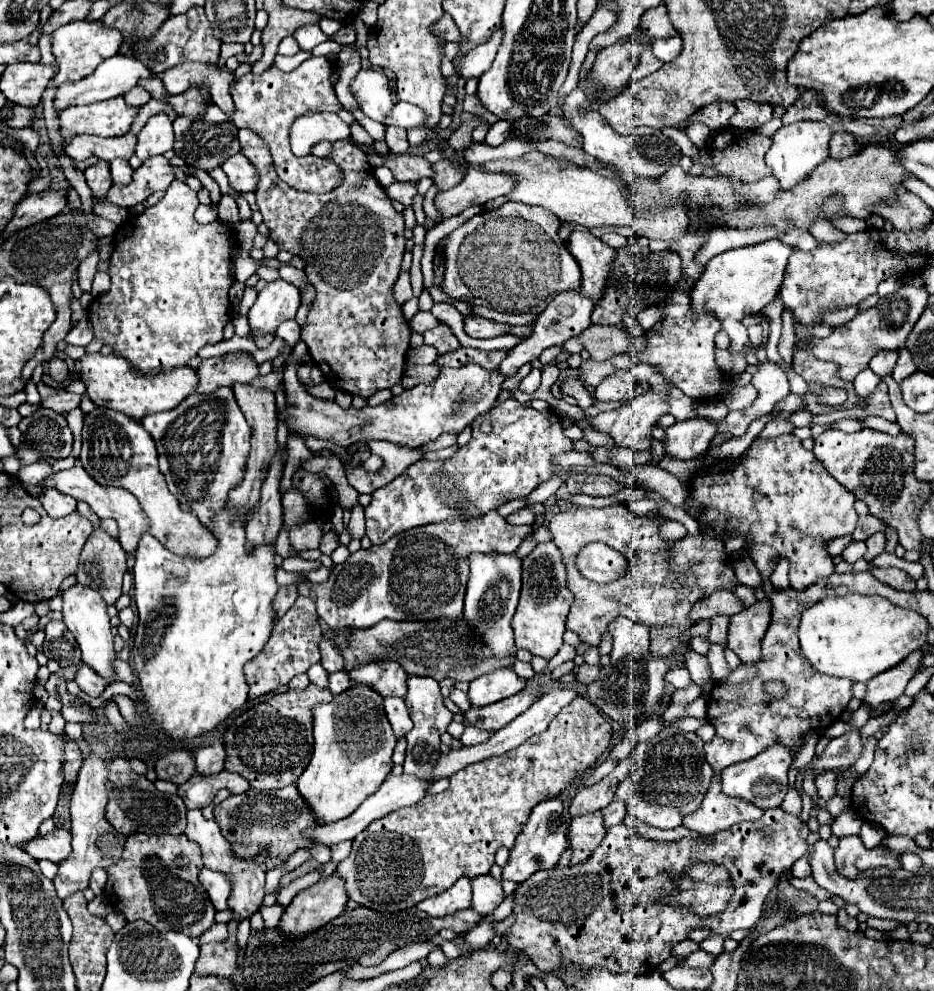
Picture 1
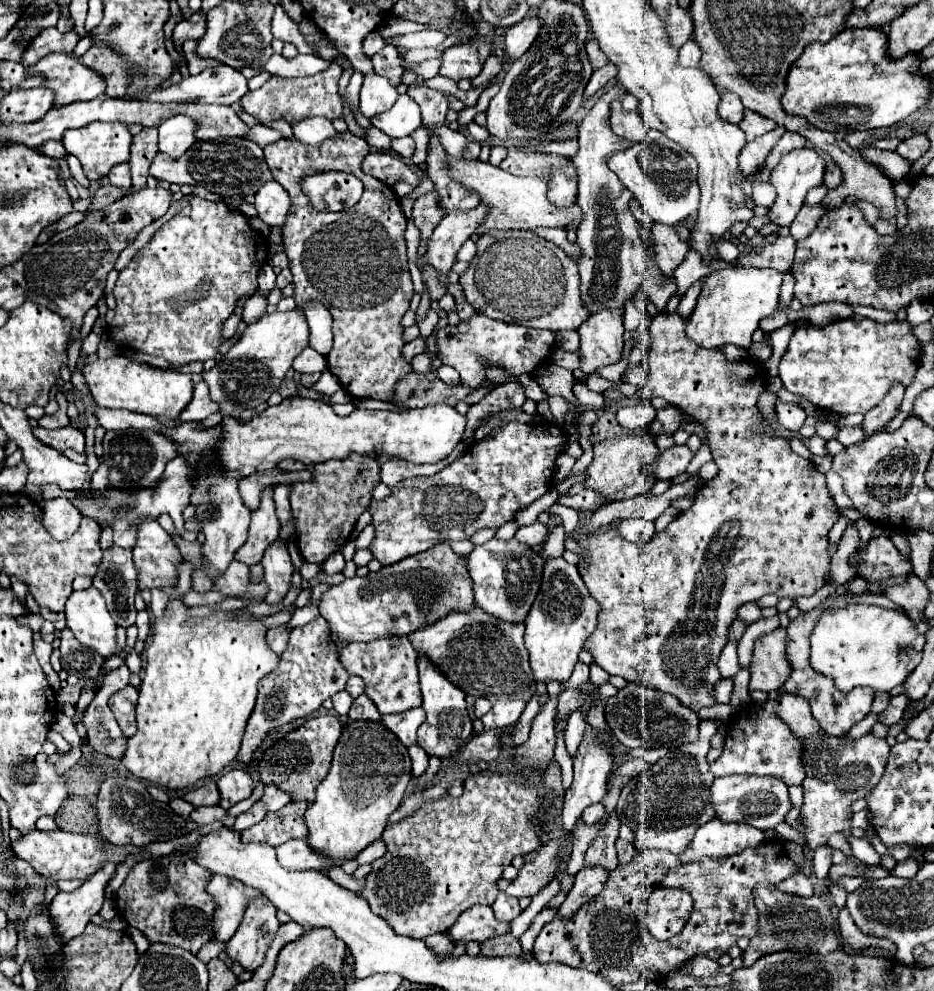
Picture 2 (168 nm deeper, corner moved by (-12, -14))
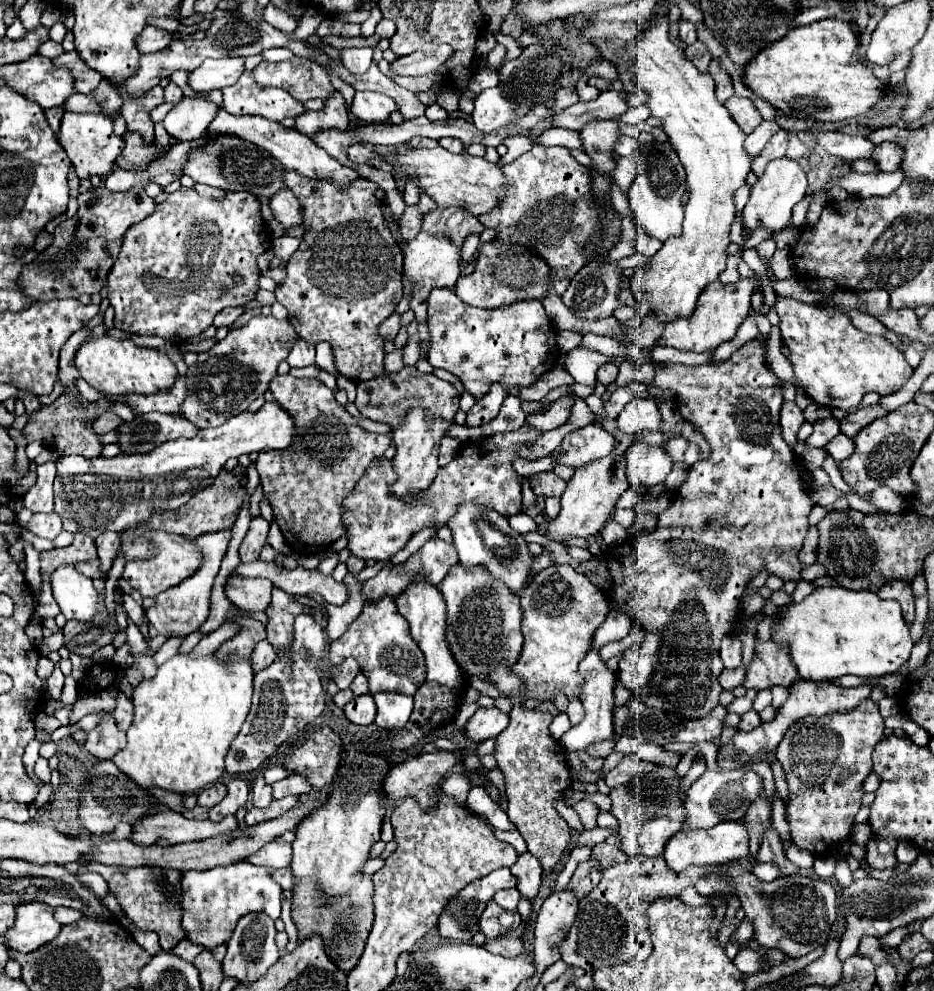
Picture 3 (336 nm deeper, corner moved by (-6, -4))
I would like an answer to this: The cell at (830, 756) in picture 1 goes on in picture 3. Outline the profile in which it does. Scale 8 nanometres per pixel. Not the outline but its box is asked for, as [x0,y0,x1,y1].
[775,699,885,855]

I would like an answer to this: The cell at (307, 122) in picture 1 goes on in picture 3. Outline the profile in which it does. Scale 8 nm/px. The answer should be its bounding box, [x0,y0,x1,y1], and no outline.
[223,71,305,121]

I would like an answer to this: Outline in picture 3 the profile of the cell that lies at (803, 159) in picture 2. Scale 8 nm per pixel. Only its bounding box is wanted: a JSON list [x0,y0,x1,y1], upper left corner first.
[743,157,807,235]

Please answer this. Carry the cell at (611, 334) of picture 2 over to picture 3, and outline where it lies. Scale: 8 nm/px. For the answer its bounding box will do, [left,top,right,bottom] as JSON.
[597,363,617,387]

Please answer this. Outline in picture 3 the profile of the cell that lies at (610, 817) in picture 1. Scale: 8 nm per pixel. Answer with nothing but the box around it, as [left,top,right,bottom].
[591,835,627,869]

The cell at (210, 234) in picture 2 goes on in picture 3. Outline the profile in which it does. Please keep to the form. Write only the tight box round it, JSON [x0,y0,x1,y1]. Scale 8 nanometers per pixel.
[107,187,271,339]

